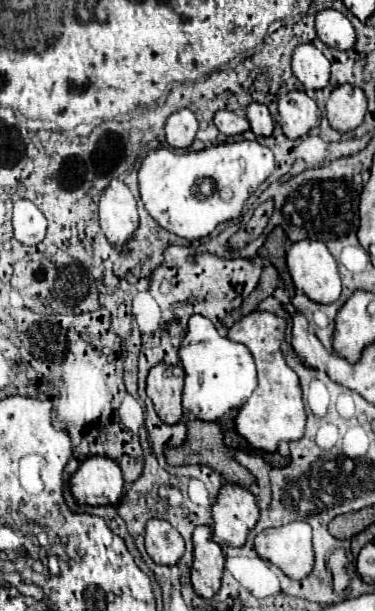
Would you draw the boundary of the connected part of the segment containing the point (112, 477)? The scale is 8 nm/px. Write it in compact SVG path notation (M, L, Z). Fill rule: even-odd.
M88 457L70 479L78 503L118 505L124 493L124 477L118 463L108 457Z

